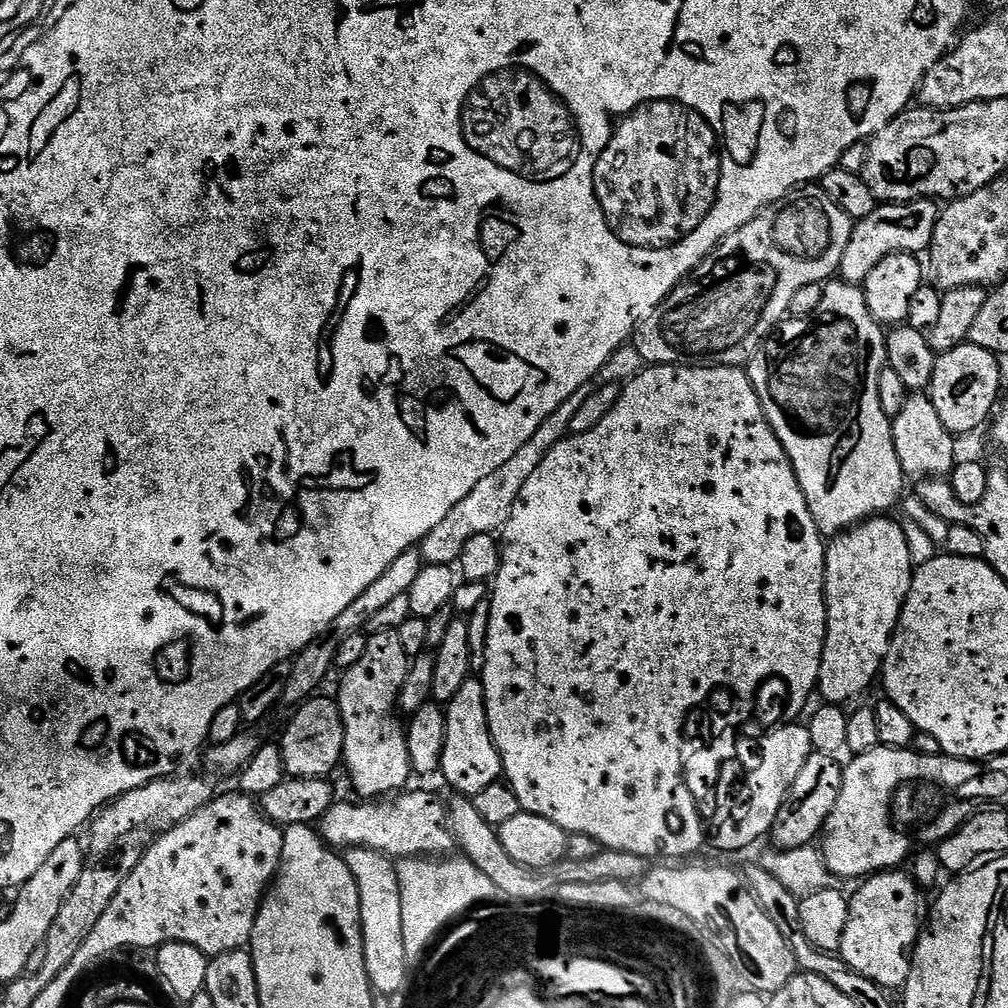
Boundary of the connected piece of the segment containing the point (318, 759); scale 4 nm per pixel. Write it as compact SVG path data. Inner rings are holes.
M317 694L295 709L292 721L284 728L284 737L278 740L284 759L284 771L289 777L328 778L344 759L344 723L339 703Z

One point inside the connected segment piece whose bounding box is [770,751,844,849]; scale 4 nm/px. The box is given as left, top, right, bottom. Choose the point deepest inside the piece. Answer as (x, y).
(811, 800)

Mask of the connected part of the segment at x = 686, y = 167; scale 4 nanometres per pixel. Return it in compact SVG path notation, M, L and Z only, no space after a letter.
M658 104L640 110L612 142L596 170L598 180L602 180L596 186L610 224L618 228L624 240L642 246L670 246L678 242L686 232L690 232L706 214L714 194L712 188L716 186L716 158L712 156L714 148L710 130L704 126L702 142L694 130L698 124L702 124L702 120L682 108Z

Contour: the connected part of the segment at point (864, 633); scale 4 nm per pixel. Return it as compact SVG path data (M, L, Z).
M887 515L872 519L847 529L827 541L824 554L824 601L828 611L828 633L824 639L818 696L821 701L837 706L847 705L847 700L860 696L872 683L877 683L884 667L884 659L896 632L896 623L912 585L914 565L910 546L906 546L903 523L888 520Z

